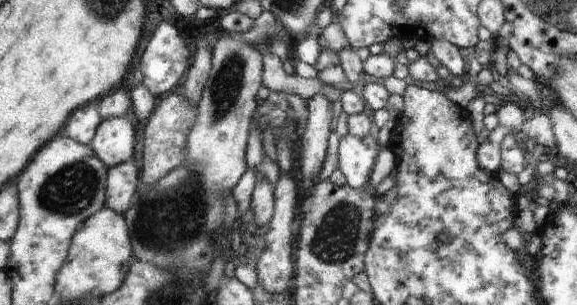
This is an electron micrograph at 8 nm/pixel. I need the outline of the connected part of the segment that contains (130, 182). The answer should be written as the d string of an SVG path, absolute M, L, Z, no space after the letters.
M124 162L111 166L107 181L106 208L115 210L116 213L125 213L133 199L138 187L138 171L132 162Z

